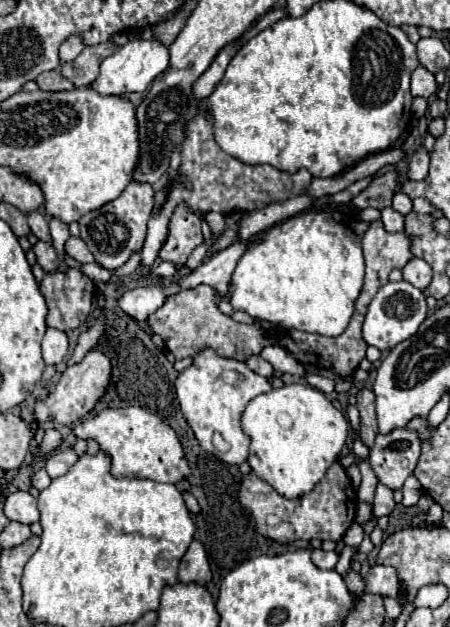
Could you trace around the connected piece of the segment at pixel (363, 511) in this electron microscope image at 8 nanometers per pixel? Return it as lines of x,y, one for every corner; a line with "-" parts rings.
359,502
359,506
357,506
357,514
355,514
355,522
361,524
361,526
365,526
371,518
373,518
373,514
371,514
371,506
369,506
367,502

